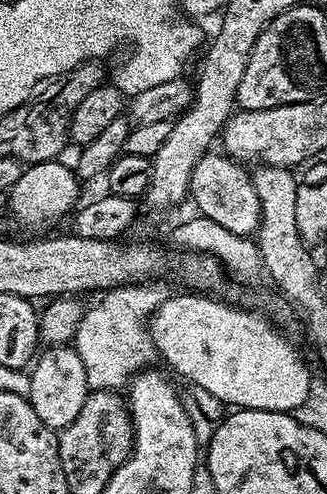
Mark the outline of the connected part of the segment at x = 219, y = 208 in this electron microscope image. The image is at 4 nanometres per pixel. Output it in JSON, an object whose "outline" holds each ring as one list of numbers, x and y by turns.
{"outline":[[223,152,206,153,194,164,188,192,190,202,197,206,196,210,201,215,222,224,229,232,252,236,257,233,260,226,260,206,258,194,252,183,252,175,243,168,245,169,239,161,229,158]]}

